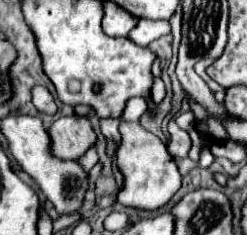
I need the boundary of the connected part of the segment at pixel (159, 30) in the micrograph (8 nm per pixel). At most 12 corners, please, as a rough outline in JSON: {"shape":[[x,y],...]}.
{"shape":[[141,22],[129,32],[139,46],[171,32],[169,22]]}

